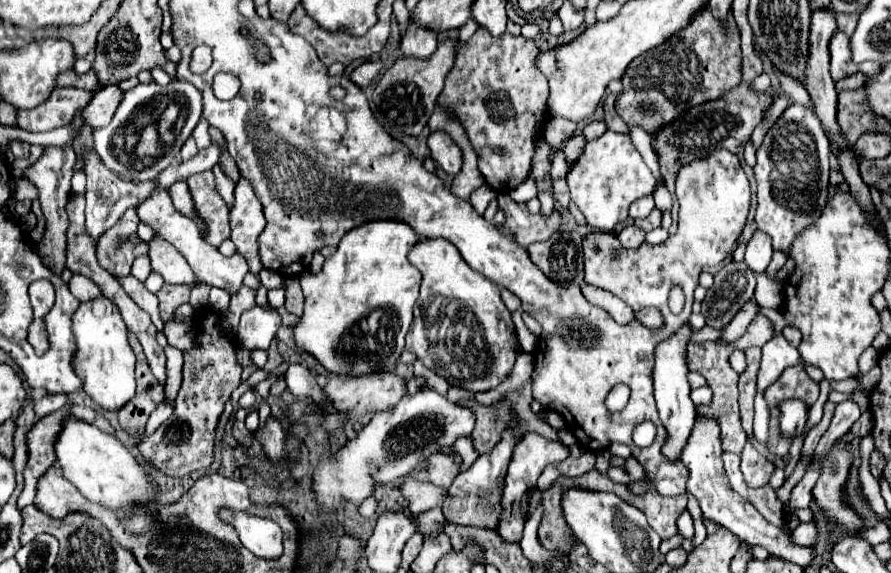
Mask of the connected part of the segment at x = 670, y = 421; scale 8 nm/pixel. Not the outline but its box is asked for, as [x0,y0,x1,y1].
[654,325,694,461]

